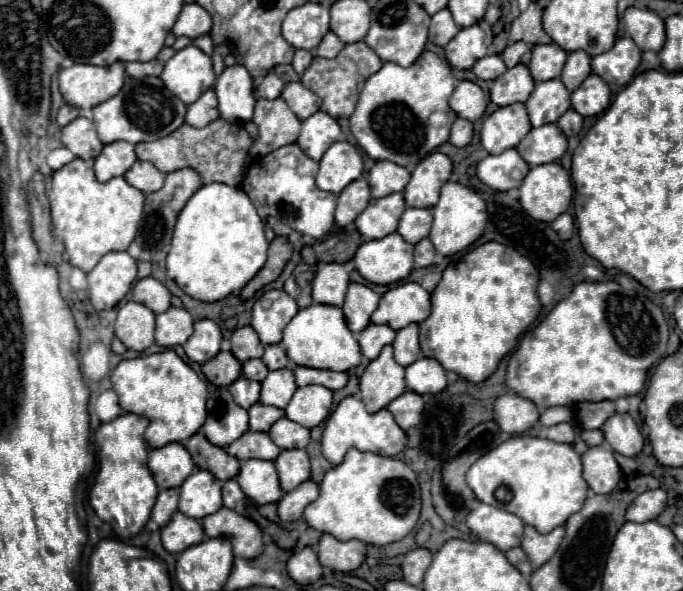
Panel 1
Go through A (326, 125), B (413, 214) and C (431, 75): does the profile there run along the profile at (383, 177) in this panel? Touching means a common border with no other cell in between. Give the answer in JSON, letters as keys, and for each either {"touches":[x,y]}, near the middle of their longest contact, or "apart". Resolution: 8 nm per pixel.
{"A":"apart","B":"apart","C":{"touches":[394,163]}}

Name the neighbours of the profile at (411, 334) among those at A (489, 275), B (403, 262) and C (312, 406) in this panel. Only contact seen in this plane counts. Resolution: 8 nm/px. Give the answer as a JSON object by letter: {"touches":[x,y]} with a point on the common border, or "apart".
{"A":{"touches":[419,341]},"B":"apart","C":"apart"}

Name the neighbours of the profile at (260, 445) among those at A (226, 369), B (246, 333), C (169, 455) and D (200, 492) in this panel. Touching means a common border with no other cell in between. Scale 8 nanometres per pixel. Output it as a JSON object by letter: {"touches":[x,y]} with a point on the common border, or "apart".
{"A":"apart","B":"apart","C":"apart","D":"apart"}

